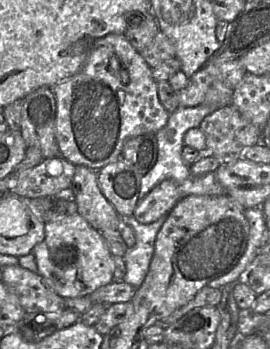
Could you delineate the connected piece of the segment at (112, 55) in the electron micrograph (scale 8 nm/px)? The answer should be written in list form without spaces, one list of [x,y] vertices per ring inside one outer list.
[[[109,34],[95,40],[82,69],[52,89],[56,100],[55,137],[59,154],[75,166],[86,166],[94,171],[121,158],[126,140],[146,133],[156,133],[166,125],[170,116],[159,100],[157,82],[152,76],[151,67],[124,34]]]

